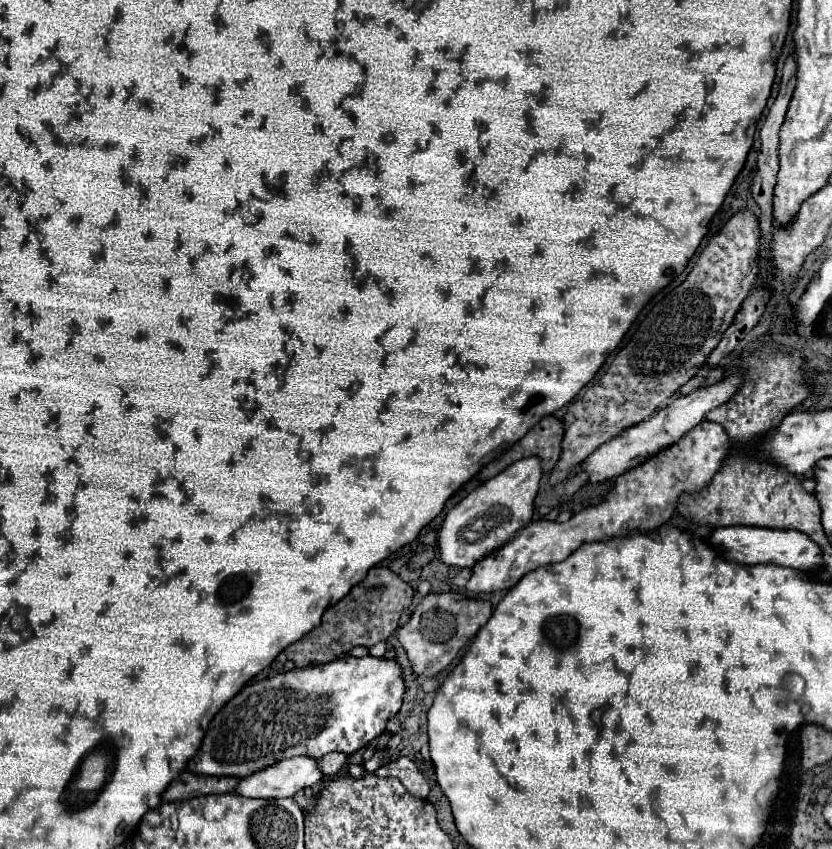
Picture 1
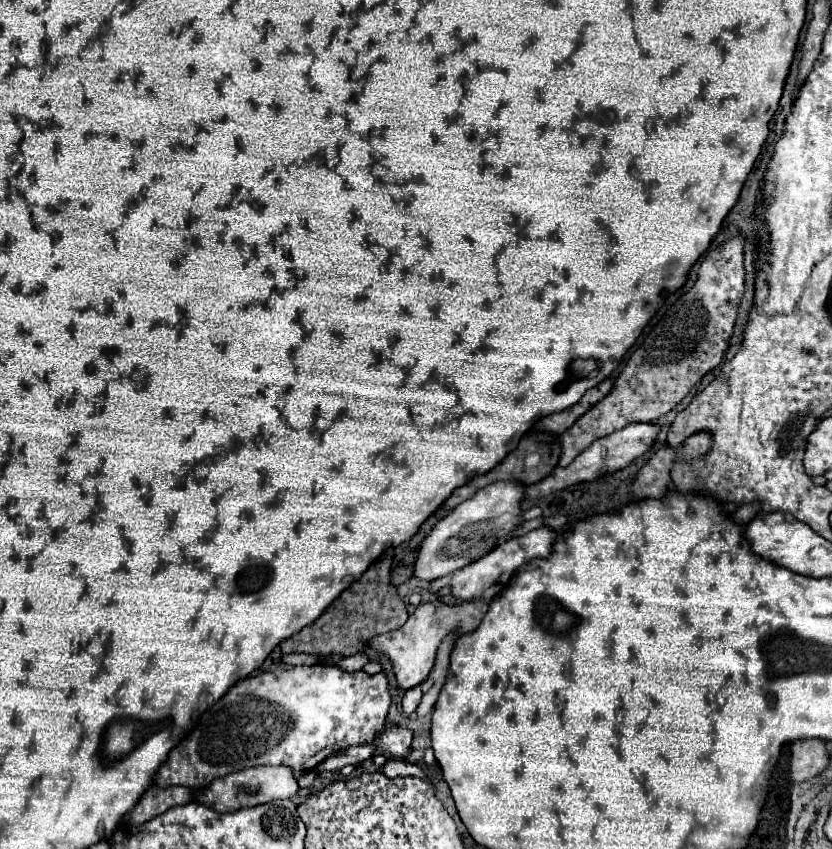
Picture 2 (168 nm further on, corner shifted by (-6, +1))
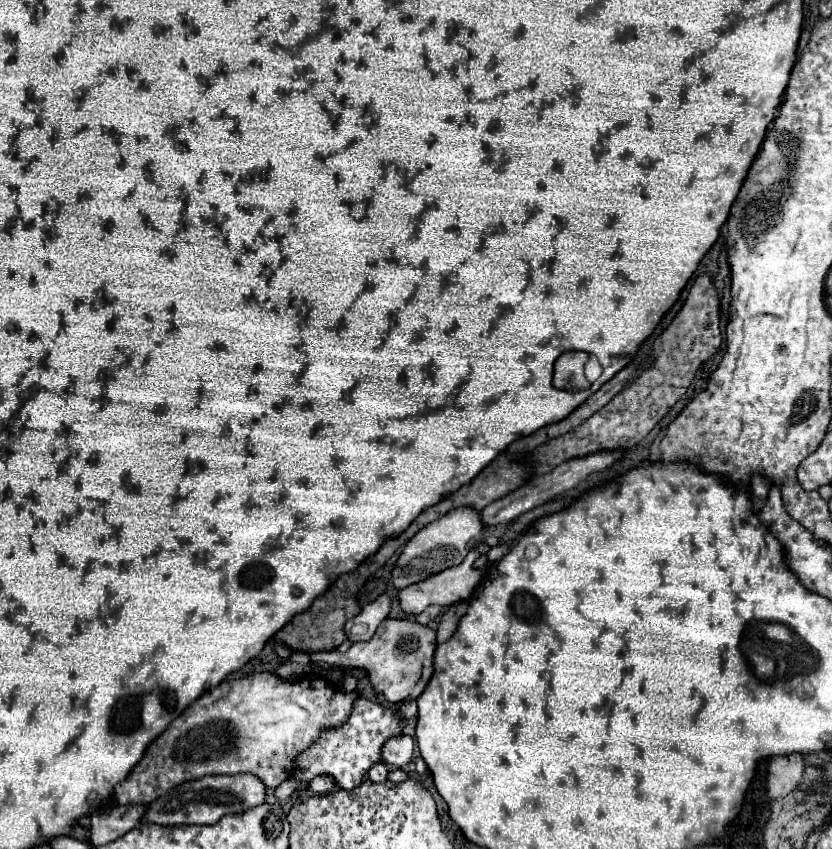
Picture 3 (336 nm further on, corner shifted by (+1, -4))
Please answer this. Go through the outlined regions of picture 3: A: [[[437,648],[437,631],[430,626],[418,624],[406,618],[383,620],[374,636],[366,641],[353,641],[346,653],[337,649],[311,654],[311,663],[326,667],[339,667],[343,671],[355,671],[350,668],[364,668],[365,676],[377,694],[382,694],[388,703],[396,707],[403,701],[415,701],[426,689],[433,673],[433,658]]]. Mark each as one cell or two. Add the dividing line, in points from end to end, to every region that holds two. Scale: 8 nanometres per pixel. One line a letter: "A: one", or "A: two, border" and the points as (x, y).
A: one

